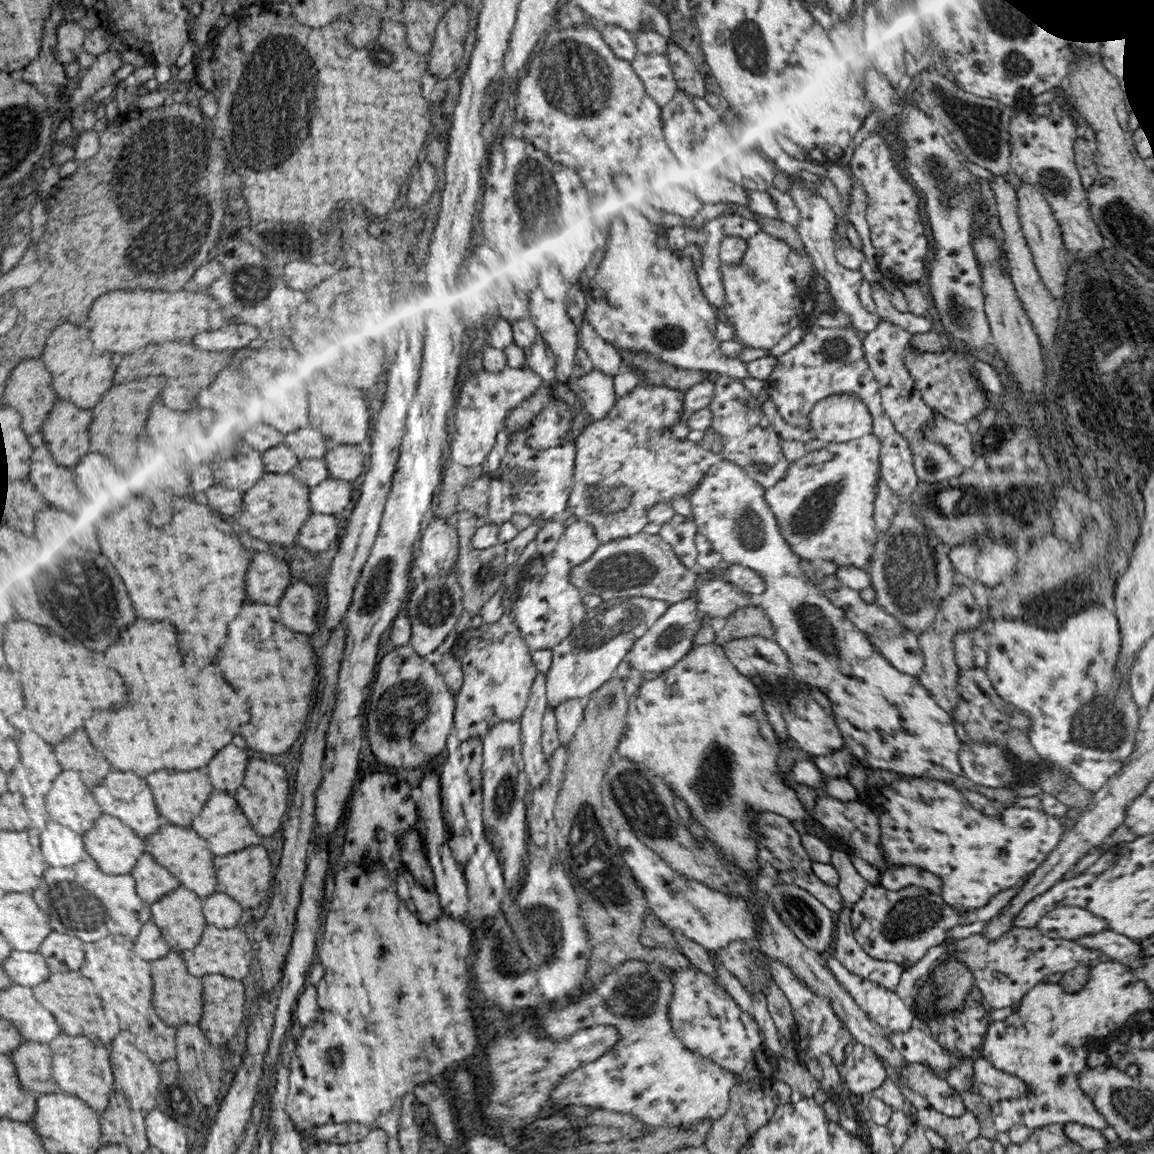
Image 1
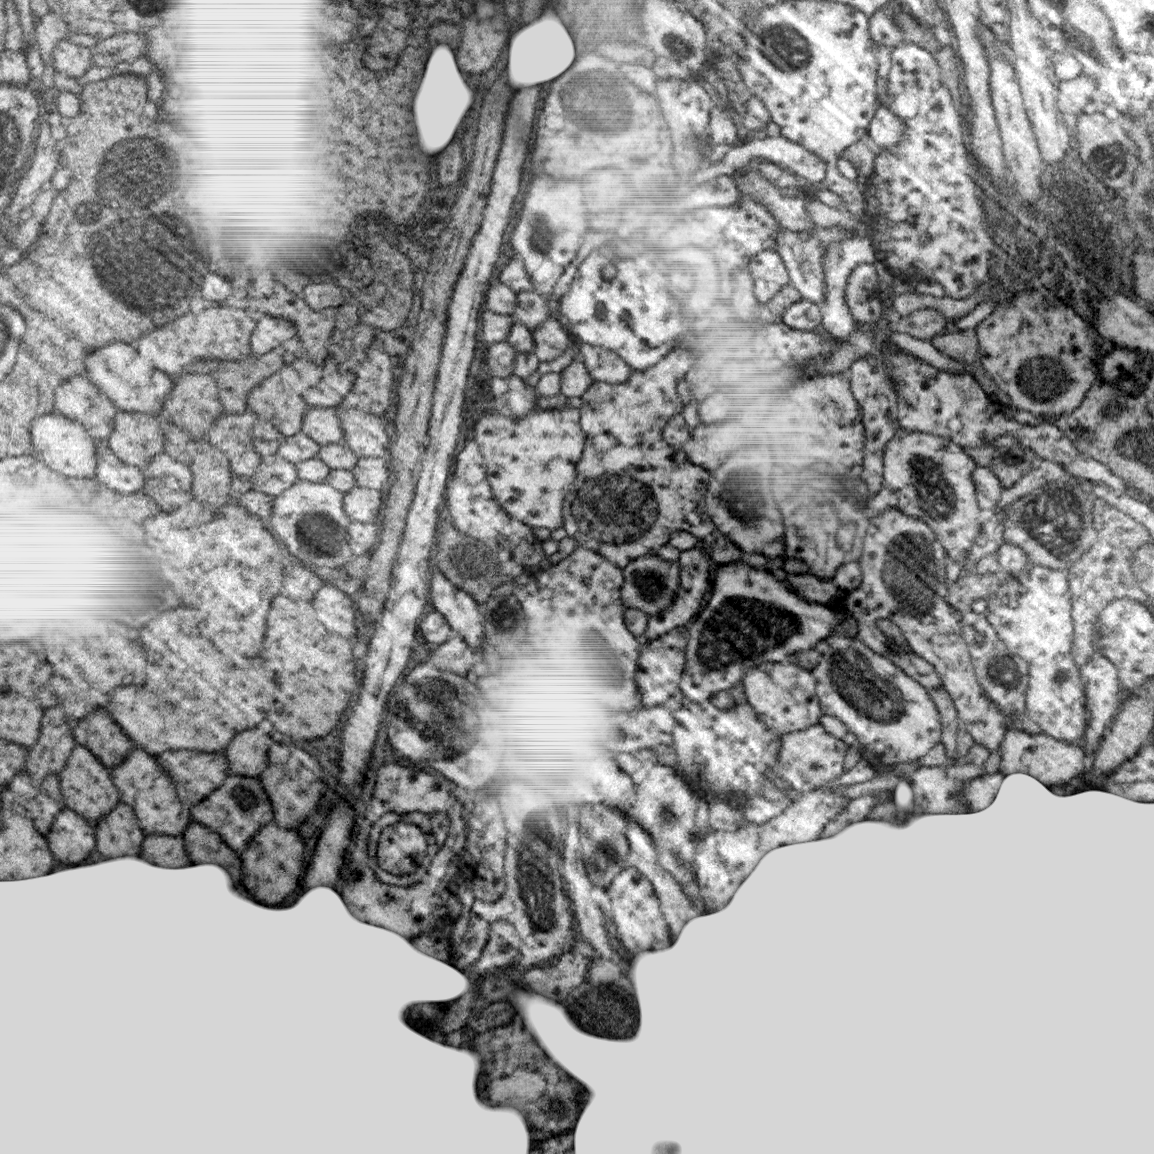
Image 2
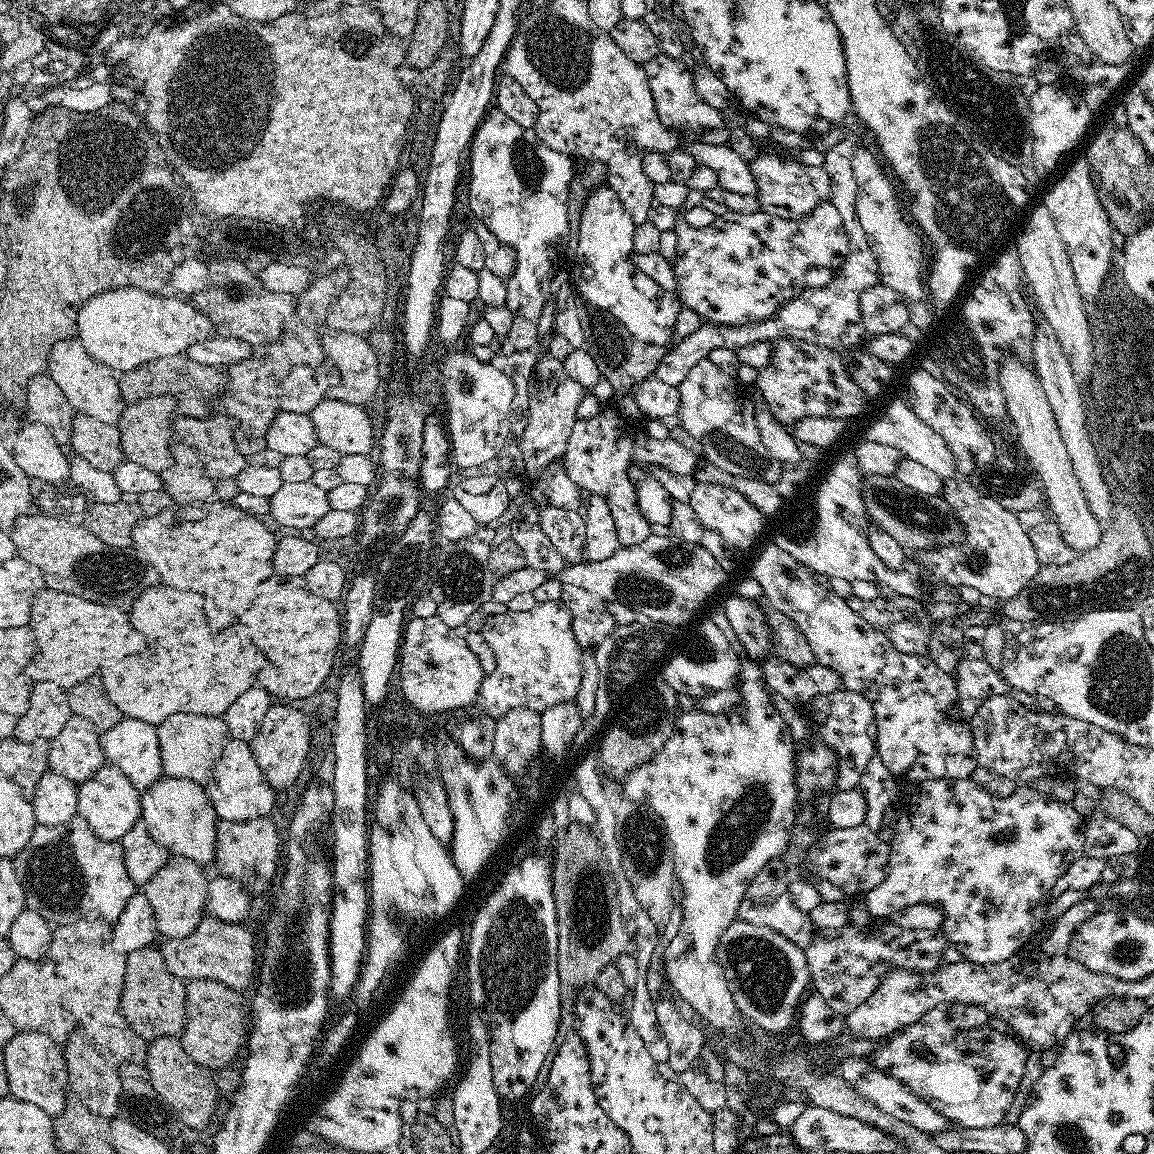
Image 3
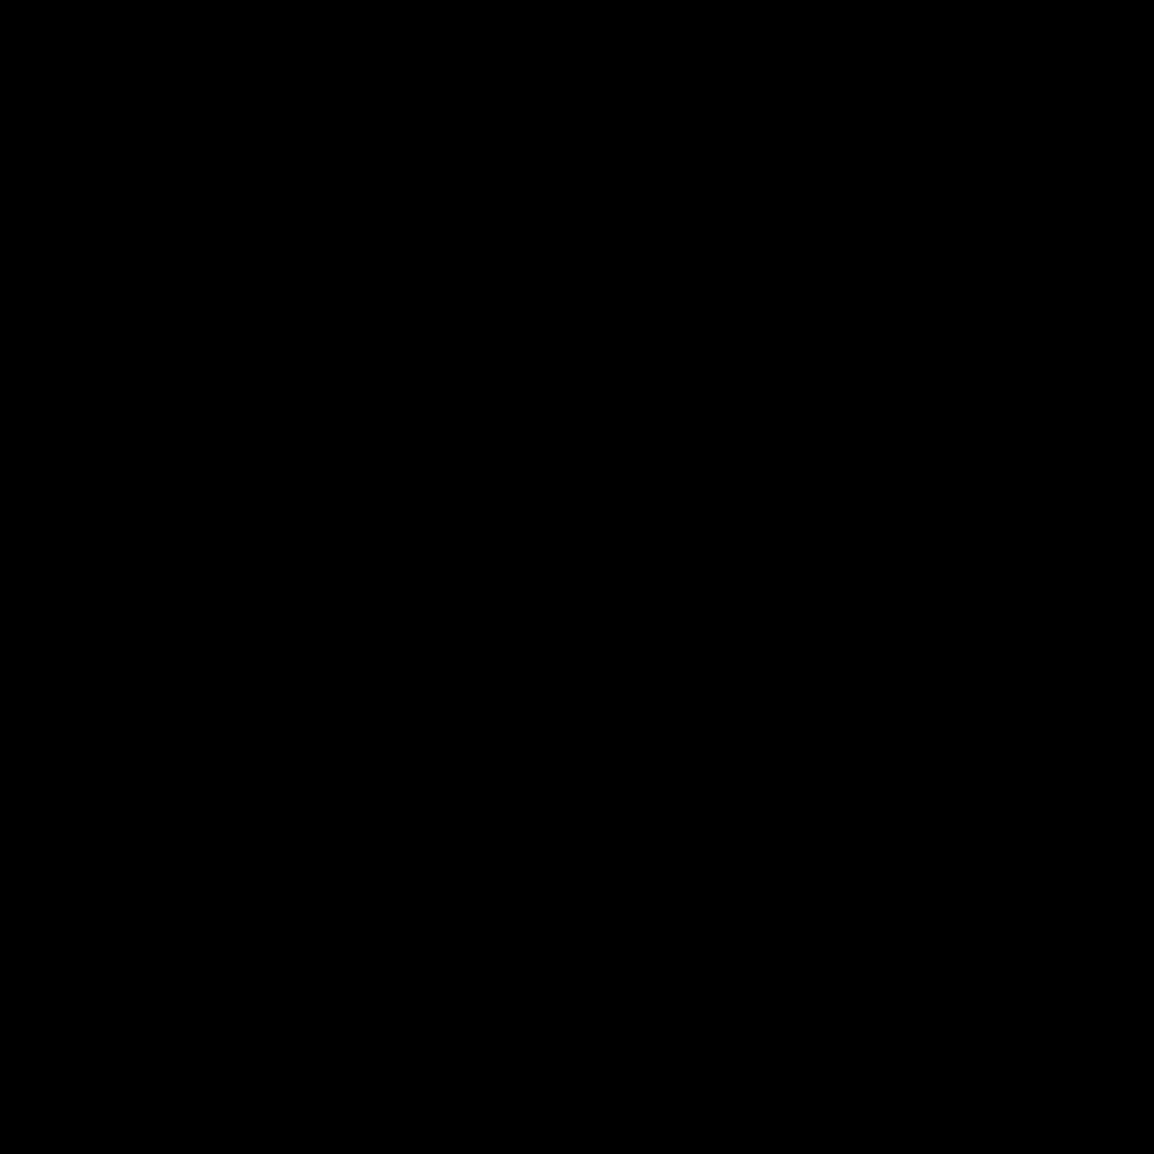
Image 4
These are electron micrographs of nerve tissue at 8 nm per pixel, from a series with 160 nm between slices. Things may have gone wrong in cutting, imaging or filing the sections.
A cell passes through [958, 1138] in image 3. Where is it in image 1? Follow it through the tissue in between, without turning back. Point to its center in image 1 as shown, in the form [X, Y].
[991, 1085]

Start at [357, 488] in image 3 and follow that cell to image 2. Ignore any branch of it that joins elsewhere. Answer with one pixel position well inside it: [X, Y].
[364, 506]

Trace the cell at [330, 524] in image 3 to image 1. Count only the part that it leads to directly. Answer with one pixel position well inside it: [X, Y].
[320, 533]

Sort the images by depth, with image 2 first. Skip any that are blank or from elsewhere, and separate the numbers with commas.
2, 1, 3

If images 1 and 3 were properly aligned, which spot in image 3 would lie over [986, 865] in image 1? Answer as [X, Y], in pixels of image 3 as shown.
[1019, 872]

